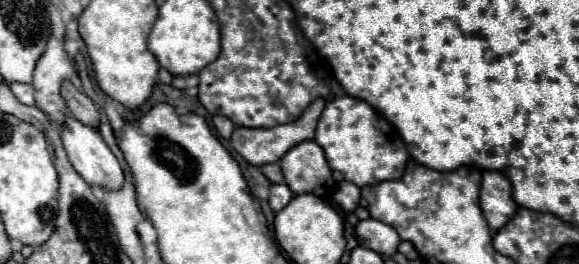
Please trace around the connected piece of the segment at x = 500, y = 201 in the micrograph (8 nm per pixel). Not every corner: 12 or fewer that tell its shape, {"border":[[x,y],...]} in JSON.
{"border":[[482,174],[480,208],[492,232],[516,214],[512,184]]}

